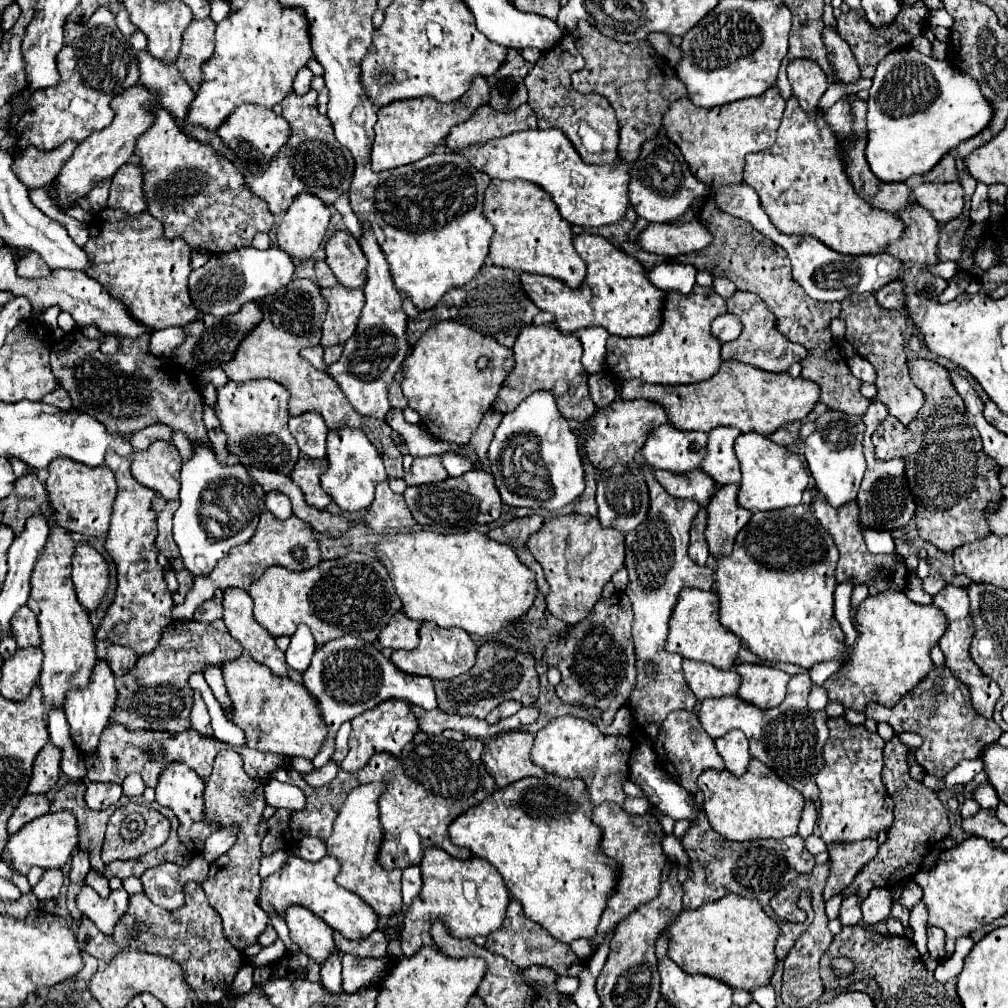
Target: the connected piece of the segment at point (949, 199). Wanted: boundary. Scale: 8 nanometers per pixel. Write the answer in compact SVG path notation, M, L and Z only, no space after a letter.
M923 182L913 190L915 200L927 208L939 224L957 218L963 210L963 186L959 182L929 184Z

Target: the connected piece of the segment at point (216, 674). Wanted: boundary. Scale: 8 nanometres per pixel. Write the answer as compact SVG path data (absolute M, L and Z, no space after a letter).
M217 666L205 670L205 680L207 680L207 684L211 686L211 690L213 690L215 698L219 700L221 708L223 708L225 712L229 712L229 710L233 708L233 702L231 702L231 698L229 698L229 694L227 694L227 688L225 688L225 682L223 682L223 674L221 674L221 670L219 670Z

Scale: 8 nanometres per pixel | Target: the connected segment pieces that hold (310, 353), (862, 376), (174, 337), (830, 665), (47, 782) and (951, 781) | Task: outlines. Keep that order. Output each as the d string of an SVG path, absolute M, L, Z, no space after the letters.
M321 345L301 350L300 354L319 371L326 372L328 365L323 360L324 349Z
M855 354L855 356L851 356L851 358L847 360L847 364L849 364L849 370L851 370L851 374L853 374L855 378L859 378L859 380L863 380L863 382L869 382L869 384L875 382L875 368L873 368L863 356Z
M165 328L165 330L157 330L151 334L149 340L149 352L153 352L153 356L171 356L173 350L185 340L185 334L181 328Z
M837 660L819 662L819 664L815 664L815 666L809 670L809 676L811 676L811 680L813 680L815 684L823 684L839 666L841 666L841 664L839 664Z
M53 744L45 746L33 764L33 776L29 780L27 792L29 794L45 794L57 786L59 780L59 760L61 760L61 750L55 748Z
M979 758L975 760L961 760L951 772L947 772L945 780L945 788L949 790L955 784L967 784L975 778L975 774L979 774L983 770L983 762Z

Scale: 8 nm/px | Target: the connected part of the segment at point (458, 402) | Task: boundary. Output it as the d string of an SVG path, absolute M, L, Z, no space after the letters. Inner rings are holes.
M445 320L445 322L437 322L435 326L431 326L421 340L411 348L411 354L405 358L403 366L403 394L409 402L409 406L419 414L421 424L431 432L431 436L435 436L437 440L447 440L447 442L455 442L455 444L467 444L471 434L477 430L483 414L493 406L495 396L503 384L503 380L509 376L509 372L515 366L515 358L513 358L513 350L501 346L497 340L483 336L463 324L457 324L453 320ZM485 356L487 358L487 366L483 370L477 368L477 360Z

